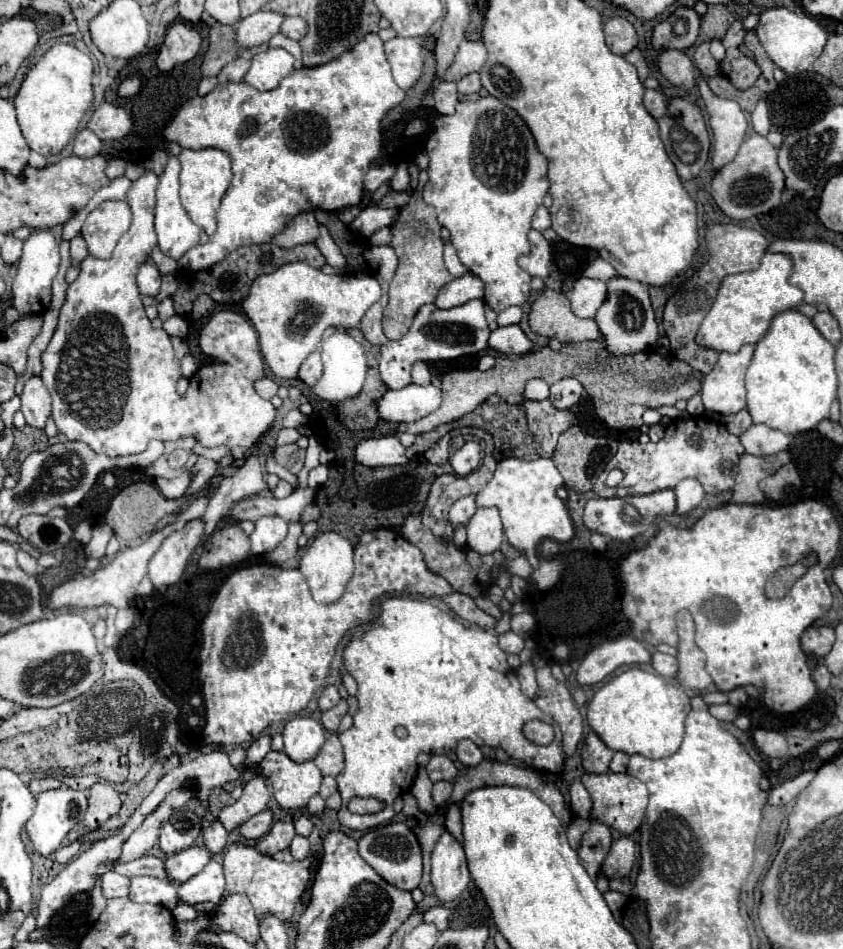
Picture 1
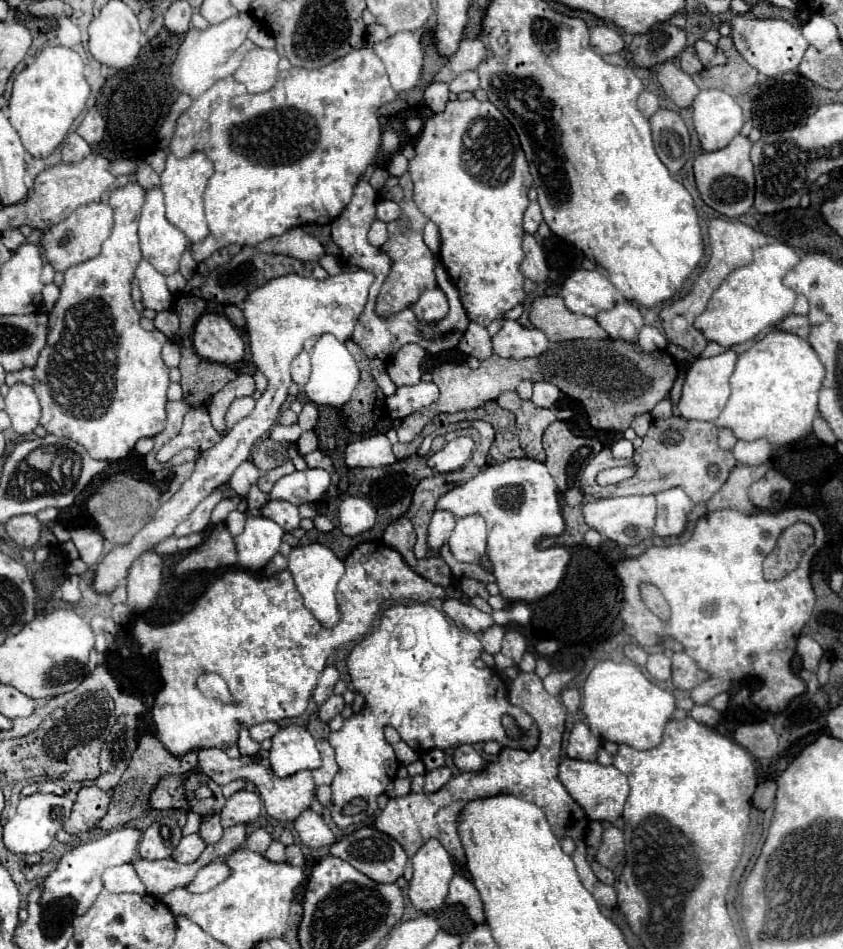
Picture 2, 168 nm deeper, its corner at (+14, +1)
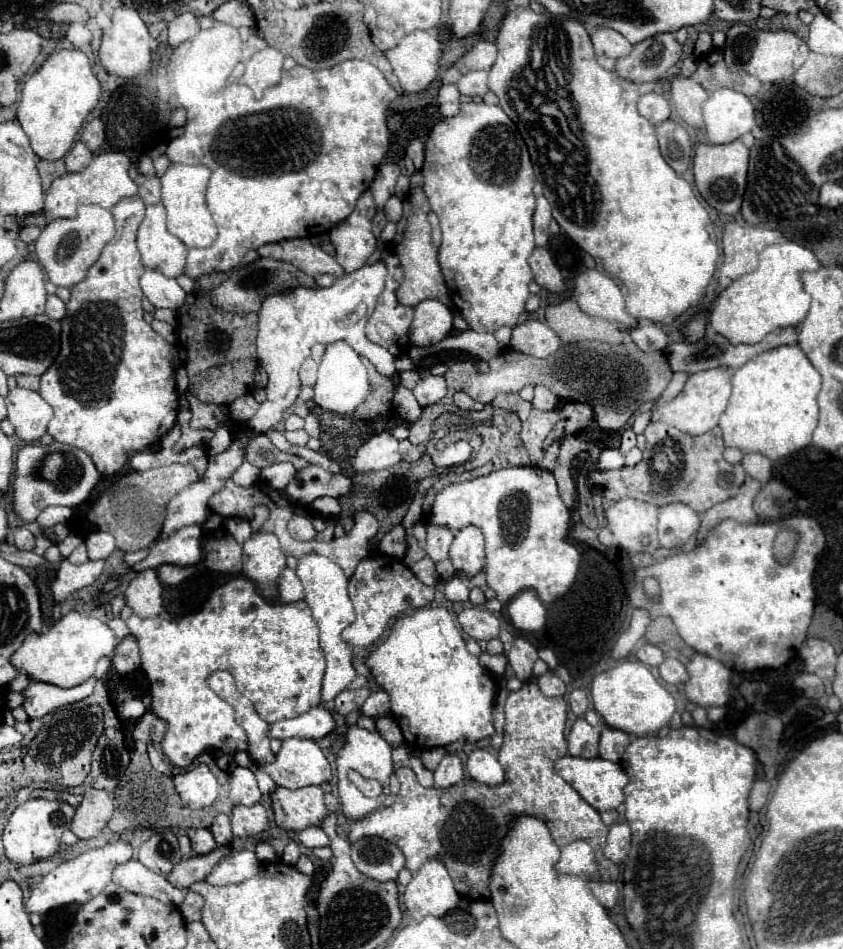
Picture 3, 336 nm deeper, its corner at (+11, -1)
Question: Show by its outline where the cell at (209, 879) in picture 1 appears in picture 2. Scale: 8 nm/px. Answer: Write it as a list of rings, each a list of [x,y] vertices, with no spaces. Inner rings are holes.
[[[215,860],[215,862],[203,866],[203,868],[197,872],[197,876],[187,884],[187,888],[189,888],[189,892],[197,892],[197,894],[209,892],[209,890],[215,888],[219,882],[223,882],[227,876],[229,876],[227,864],[225,864],[223,860]]]

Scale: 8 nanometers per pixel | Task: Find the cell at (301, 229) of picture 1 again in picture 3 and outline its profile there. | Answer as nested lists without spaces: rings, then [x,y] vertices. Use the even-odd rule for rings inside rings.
[[[308,238],[266,244],[266,246],[258,248],[258,254],[262,258],[290,262],[310,276],[316,276],[316,274],[334,274],[338,278],[344,276],[344,268],[336,262],[336,258],[326,254],[322,248],[314,246]]]

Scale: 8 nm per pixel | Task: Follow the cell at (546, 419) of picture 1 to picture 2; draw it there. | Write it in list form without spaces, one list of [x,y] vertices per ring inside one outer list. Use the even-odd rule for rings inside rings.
[[[503,392],[497,398],[497,404],[501,408],[507,408],[517,418],[517,434],[521,448],[529,458],[545,460],[545,452],[541,446],[541,436],[545,428],[555,422],[555,410],[557,408],[539,408],[531,400],[521,400],[517,392]]]

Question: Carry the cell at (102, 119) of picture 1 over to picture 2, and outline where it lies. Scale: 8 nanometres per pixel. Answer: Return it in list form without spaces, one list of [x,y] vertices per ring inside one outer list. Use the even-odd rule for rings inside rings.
[[[91,108],[91,110],[85,114],[85,118],[81,120],[81,124],[77,126],[77,134],[79,134],[85,142],[89,142],[89,144],[99,142],[99,140],[105,136],[105,130],[107,130],[107,124],[105,124],[103,116],[101,116],[95,108]]]

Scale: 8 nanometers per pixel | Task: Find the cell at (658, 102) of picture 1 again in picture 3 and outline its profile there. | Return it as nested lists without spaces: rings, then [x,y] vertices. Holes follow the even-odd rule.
[[[656,92],[644,94],[638,100],[638,112],[640,112],[640,116],[648,118],[652,124],[662,124],[664,120],[668,120],[672,116],[672,108],[670,108],[668,100]]]

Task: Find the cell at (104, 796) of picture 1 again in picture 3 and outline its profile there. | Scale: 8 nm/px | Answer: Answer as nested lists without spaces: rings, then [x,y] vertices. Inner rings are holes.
[[[92,788],[82,796],[82,802],[76,808],[76,816],[70,828],[78,838],[94,838],[106,828],[108,820],[112,818],[112,812],[114,804],[108,792]]]

